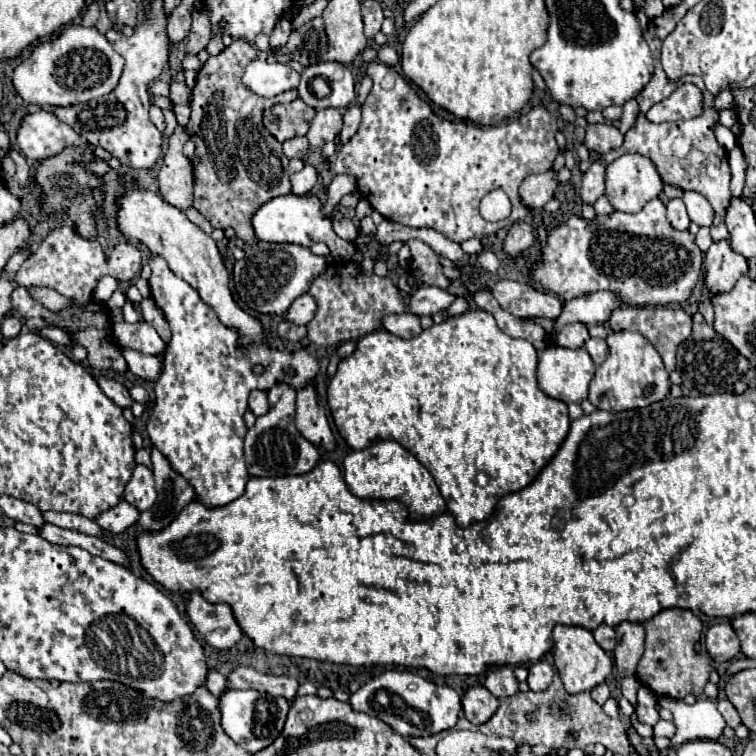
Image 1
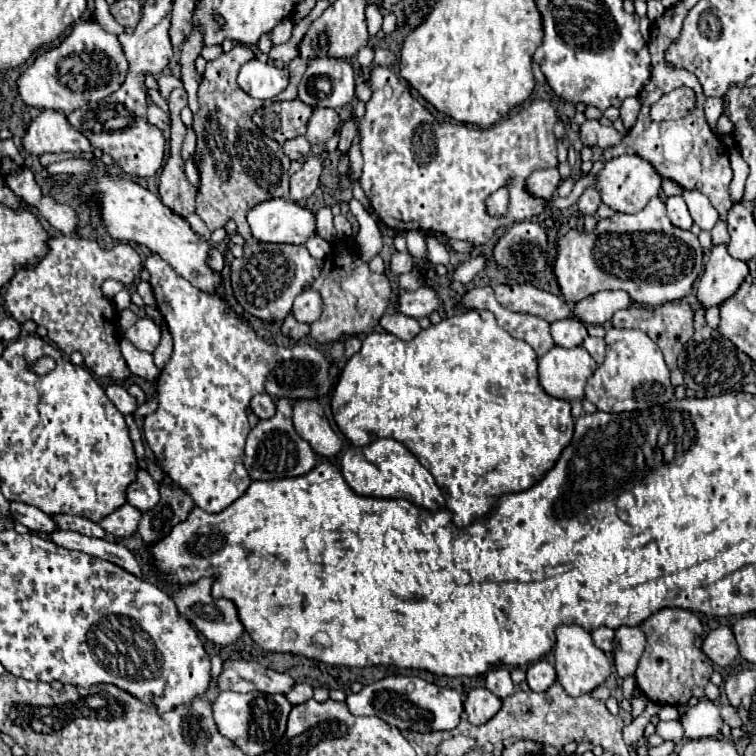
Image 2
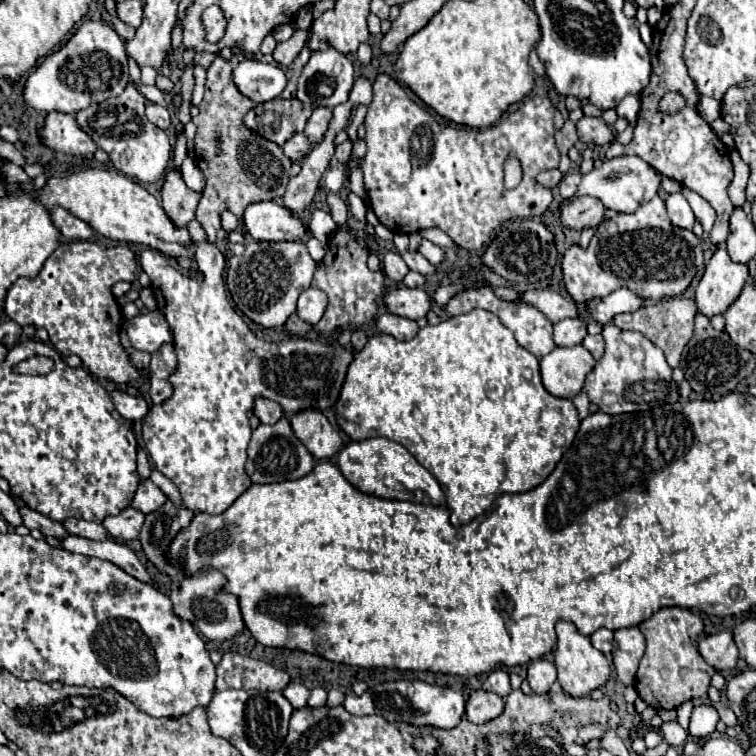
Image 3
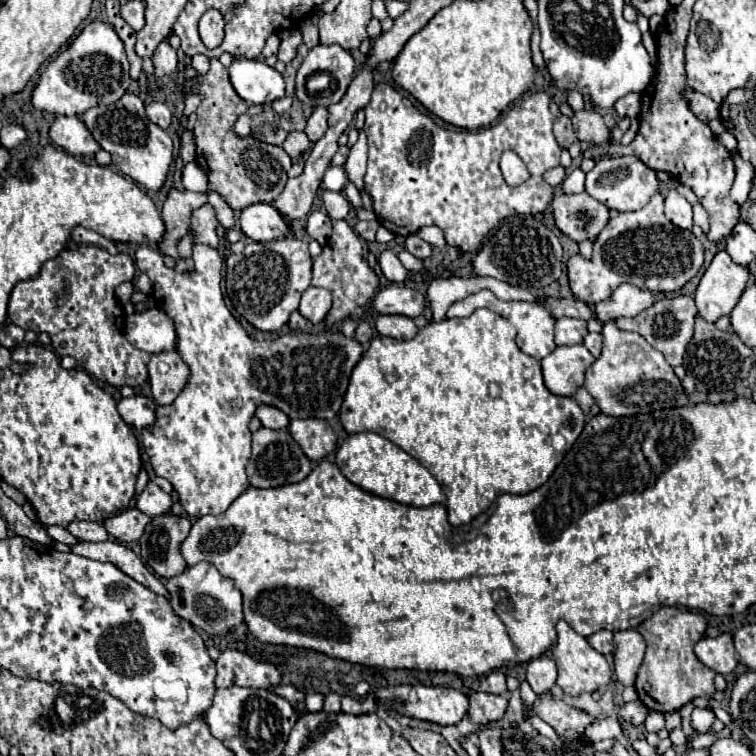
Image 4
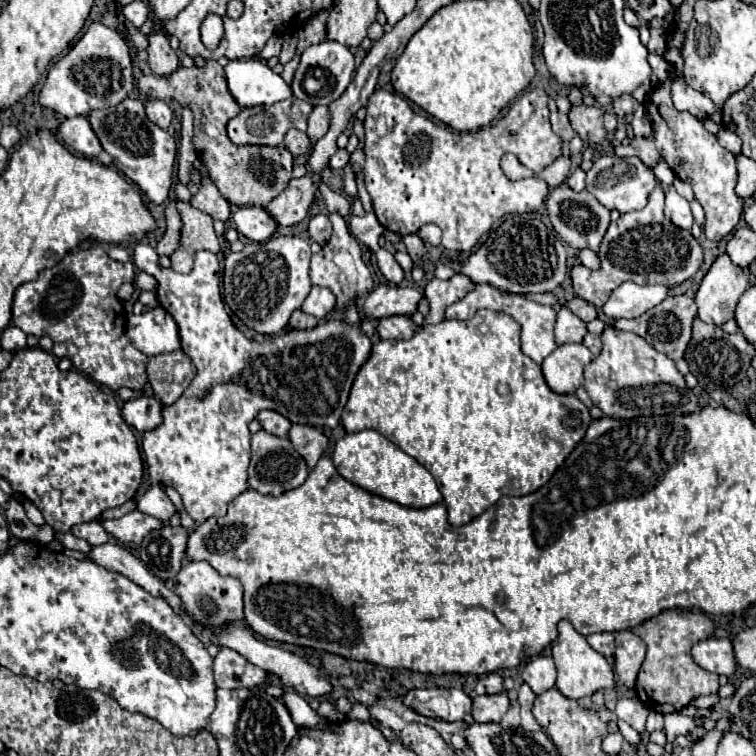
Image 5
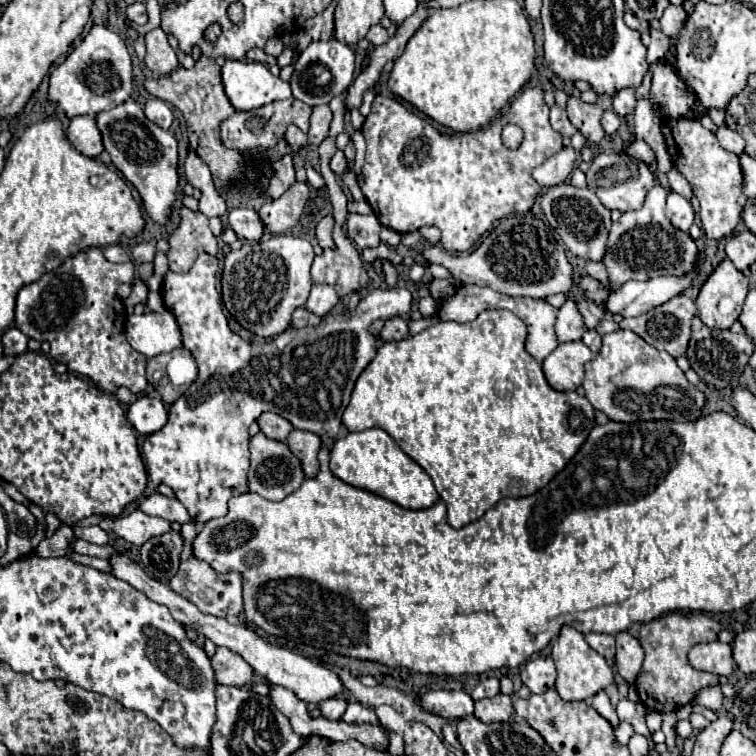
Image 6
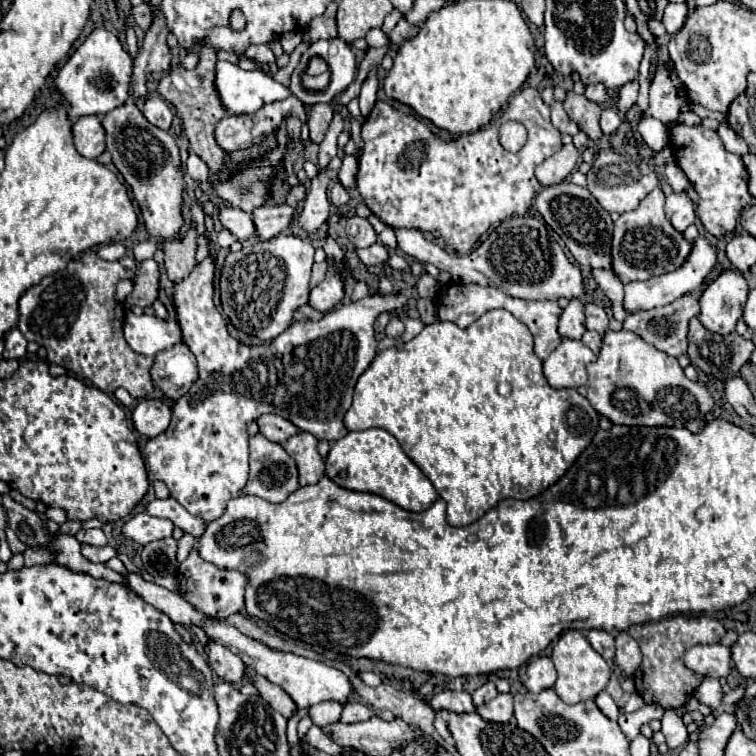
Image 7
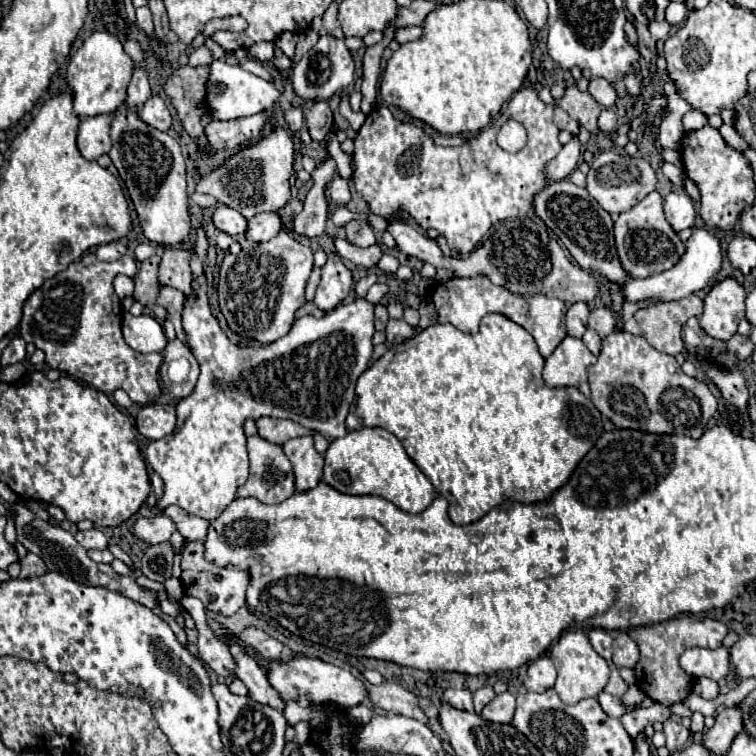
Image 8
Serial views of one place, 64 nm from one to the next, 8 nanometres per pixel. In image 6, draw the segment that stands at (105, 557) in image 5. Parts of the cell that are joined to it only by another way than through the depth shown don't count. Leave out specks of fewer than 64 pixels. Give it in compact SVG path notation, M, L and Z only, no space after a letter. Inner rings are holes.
M126 554L110 556L108 562L110 562L112 574L114 574L116 578L126 580L126 582L132 584L134 588L140 588L150 600L168 606L170 614L172 614L178 622L182 622L184 626L194 628L196 632L204 634L204 636L210 638L216 646L226 646L228 650L240 654L240 656L254 668L256 674L268 678L268 680L270 680L272 684L276 684L276 686L282 686L282 688L292 690L300 700L318 704L318 702L322 702L322 700L328 700L328 698L338 696L338 694L344 690L340 678L338 678L330 668L326 668L326 666L322 666L322 664L318 664L318 662L312 662L312 660L308 660L306 656L296 654L296 652L292 652L292 650L286 650L286 648L278 648L278 646L268 644L264 638L256 636L256 632L254 632L250 626L236 624L236 622L224 620L224 618L216 618L216 616L206 616L206 614L202 614L192 602L188 602L188 600L184 600L180 594L172 592L166 584L162 584L162 582L150 578L150 576L148 576L132 558L128 558Z

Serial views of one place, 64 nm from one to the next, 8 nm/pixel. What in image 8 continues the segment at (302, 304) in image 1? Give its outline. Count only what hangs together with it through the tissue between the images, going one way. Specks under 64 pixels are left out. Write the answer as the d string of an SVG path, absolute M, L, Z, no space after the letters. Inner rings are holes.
M328 254L328 262L322 268L322 280L314 294L314 304L322 312L334 310L350 292L352 288L352 274L344 266L338 254Z

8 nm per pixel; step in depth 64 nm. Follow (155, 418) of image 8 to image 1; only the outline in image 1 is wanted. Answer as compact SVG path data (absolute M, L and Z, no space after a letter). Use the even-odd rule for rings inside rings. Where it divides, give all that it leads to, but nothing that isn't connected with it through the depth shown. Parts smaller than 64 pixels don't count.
M98 376L96 378L96 382L98 382L98 386L102 388L102 392L110 398L110 400L114 400L120 408L126 408L126 406L132 406L132 398L130 398L130 394L128 394L128 390L120 384L120 382L116 382L114 378L108 378L108 376Z

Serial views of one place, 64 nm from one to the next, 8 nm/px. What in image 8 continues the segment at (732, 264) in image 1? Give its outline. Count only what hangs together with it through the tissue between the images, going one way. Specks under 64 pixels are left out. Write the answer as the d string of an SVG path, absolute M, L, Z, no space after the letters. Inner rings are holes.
M736 278L716 282L704 298L704 314L700 326L706 334L718 340L730 340L736 334L738 322L744 318L746 290Z

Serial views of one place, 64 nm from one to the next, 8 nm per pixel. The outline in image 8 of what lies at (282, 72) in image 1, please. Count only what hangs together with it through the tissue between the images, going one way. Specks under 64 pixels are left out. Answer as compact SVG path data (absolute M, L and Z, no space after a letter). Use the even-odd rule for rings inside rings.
M214 60L212 62L212 72L210 72L210 80L208 80L206 88L208 88L208 96L206 96L208 106L212 108L216 120L234 120L234 118L258 114L262 110L272 108L272 104L278 102L278 98L282 94L274 86L274 82L258 78L258 76L242 70L240 66L230 66L224 60Z

